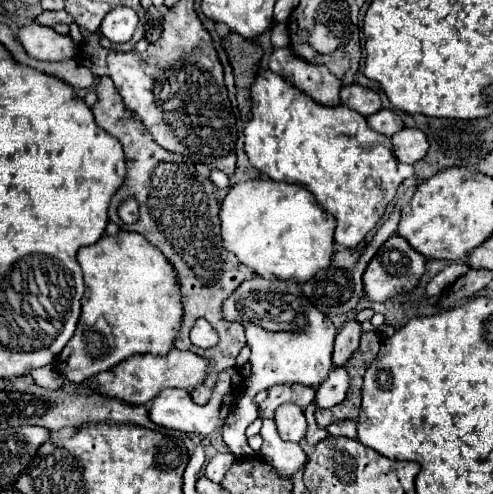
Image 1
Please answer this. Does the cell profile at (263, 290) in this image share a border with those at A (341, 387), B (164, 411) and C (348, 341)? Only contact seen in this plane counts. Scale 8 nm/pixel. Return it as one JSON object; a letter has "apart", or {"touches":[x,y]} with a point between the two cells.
{"A":{"touches":[326,379]},"B":{"touches":[233,406]},"C":{"touches":[332,349]}}

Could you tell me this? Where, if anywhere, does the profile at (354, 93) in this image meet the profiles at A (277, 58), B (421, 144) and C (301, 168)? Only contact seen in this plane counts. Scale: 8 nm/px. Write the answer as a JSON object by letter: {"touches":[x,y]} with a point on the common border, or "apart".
{"A":{"touches":[339,94]},"B":"apart","C":{"touches":[353,109]}}

